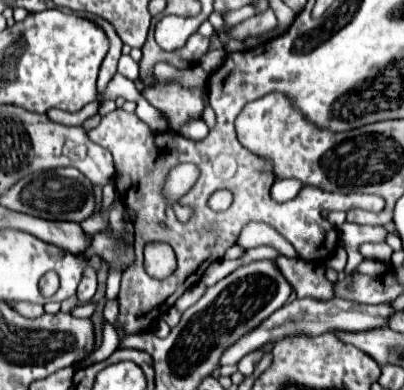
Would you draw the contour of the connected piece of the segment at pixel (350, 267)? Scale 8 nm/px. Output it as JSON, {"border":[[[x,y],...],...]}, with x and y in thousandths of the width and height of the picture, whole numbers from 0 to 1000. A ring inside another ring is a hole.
{"border":[[[859,569],[839,590],[839,605],[849,615],[849,636],[859,641],[859,697],[874,697],[894,672],[899,656],[889,646],[889,631],[903,621],[953,621],[958,595],[948,579],[908,579],[908,574],[874,574]]]}

